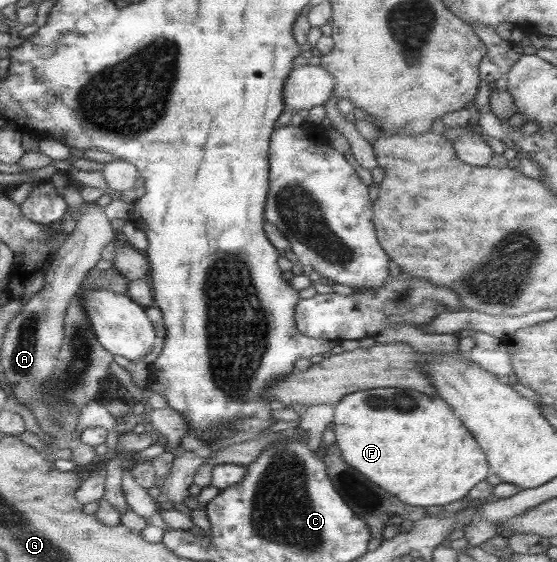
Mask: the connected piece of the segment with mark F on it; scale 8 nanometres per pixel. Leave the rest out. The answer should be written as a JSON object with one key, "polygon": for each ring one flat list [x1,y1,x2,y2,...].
{"polygon":[[393,387,356,390,355,392,341,397,335,403,333,406,333,420,331,422,334,423,334,443,339,449,342,459,346,461,350,467,354,467,362,477,366,477,370,483,374,483,376,487,380,487,382,491,386,491,388,495,396,497,396,499,406,503,406,505,430,507,430,505,446,505,451,501,456,501,456,499,463,499,464,495,466,495,476,483,482,481,489,475,487,472,488,467,486,467,487,461,485,460,485,455,480,449,480,446,476,443,472,434,468,433,467,429,464,429,464,425,458,421,458,417,450,411,450,406,445,404,444,401,436,395,427,396,414,390]]}

